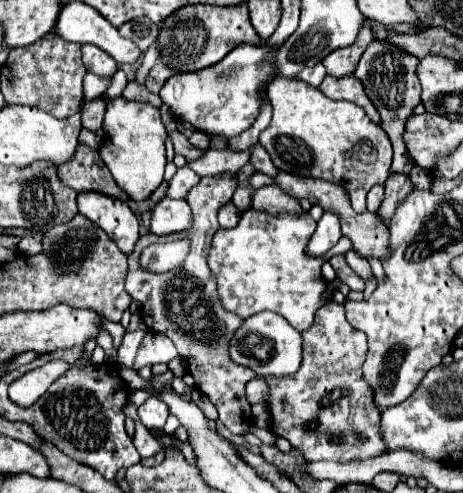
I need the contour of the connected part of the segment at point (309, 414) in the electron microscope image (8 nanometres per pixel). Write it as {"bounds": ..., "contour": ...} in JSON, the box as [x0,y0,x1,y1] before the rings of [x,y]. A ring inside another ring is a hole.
{"bounds":[265,300,385,462],"contour":[[[329,300],[317,310],[315,322],[303,332],[303,362],[293,376],[265,376],[269,384],[269,430],[281,438],[287,438],[293,448],[301,450],[307,462],[333,460],[333,462],[353,462],[375,458],[385,452],[385,444],[379,434],[379,412],[373,406],[373,392],[363,380],[361,364],[367,352],[367,336],[355,330],[347,318],[343,304]]]}

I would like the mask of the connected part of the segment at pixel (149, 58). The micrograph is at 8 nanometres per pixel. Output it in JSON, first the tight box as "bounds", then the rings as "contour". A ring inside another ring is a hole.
{"bounds":[137,46,159,82],"contour":[[[151,46],[143,56],[141,56],[141,66],[137,70],[137,82],[145,82],[145,76],[149,74],[149,70],[153,68],[153,64],[157,62],[157,56],[159,56],[159,46]]]}

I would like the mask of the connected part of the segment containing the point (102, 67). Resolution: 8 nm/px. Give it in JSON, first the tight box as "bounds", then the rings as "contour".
{"bounds":[83,44,117,76],"contour":[[[83,44],[83,64],[89,72],[97,74],[97,76],[113,76],[117,70],[117,62],[103,52],[101,48],[93,46],[93,44]]]}

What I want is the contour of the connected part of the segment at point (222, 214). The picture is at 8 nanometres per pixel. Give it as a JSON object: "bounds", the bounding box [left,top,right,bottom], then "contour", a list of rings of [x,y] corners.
{"bounds":[219,202,239,228],"contour":[[[229,202],[229,204],[225,204],[221,210],[219,210],[219,224],[221,224],[221,228],[231,228],[231,226],[235,226],[237,222],[239,222],[239,210],[233,206],[233,202]]]}

